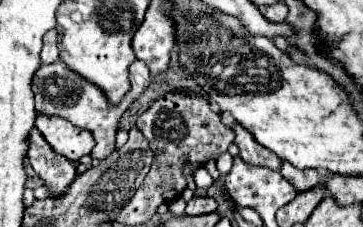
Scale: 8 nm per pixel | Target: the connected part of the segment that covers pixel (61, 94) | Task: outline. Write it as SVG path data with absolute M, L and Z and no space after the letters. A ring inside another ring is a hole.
M57 60L53 64L41 64L39 72L33 78L35 110L37 110L37 114L45 114L45 116L61 116L61 118L69 120L73 126L77 126L81 130L89 130L95 138L91 158L93 160L105 160L113 152L115 132L119 128L119 118L131 106L131 102L137 100L147 90L149 76L151 74L149 74L149 68L145 66L145 62L135 60L129 66L129 80L131 80L129 94L125 94L125 98L121 100L119 106L113 106L113 104L109 104L109 100L105 98L105 94L101 92L99 86L93 86L91 82L85 82L85 78L79 78L77 72L73 72L65 66L65 62ZM105 136L113 136L113 138L105 138Z

